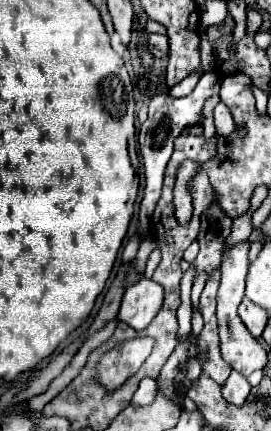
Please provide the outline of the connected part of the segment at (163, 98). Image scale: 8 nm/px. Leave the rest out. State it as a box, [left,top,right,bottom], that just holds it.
[139,75,221,227]

